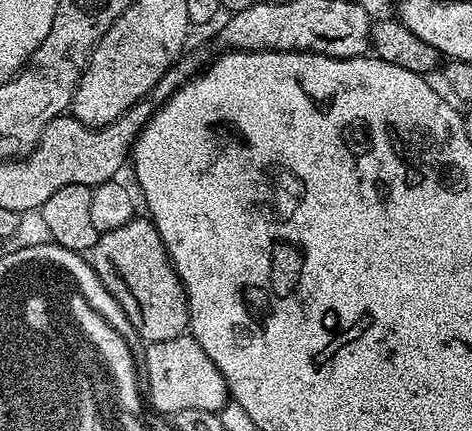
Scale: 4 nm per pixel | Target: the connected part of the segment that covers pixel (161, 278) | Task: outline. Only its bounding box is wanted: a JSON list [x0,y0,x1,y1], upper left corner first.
[88,215,190,341]

